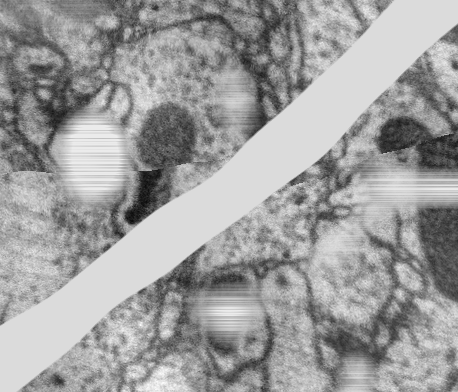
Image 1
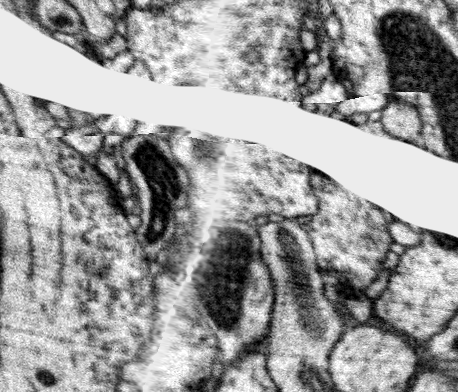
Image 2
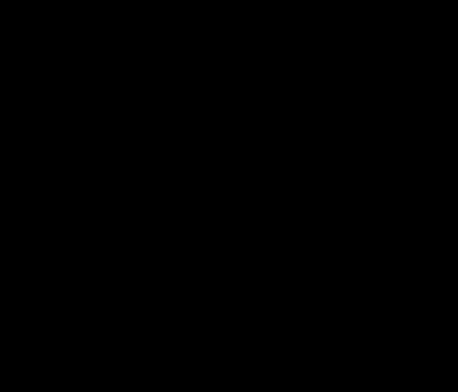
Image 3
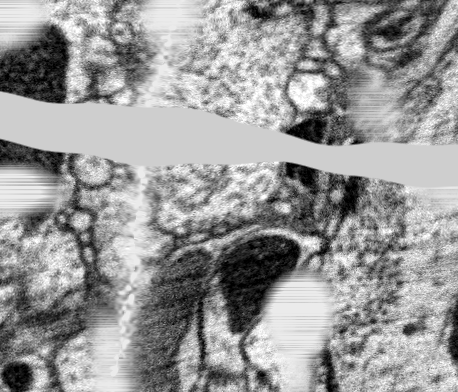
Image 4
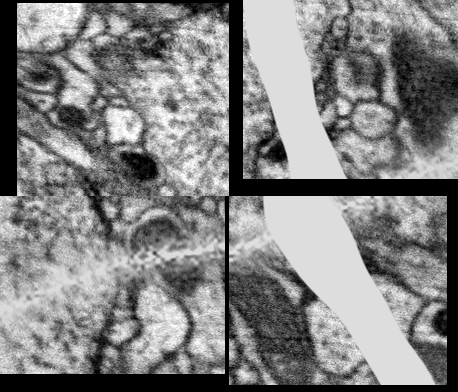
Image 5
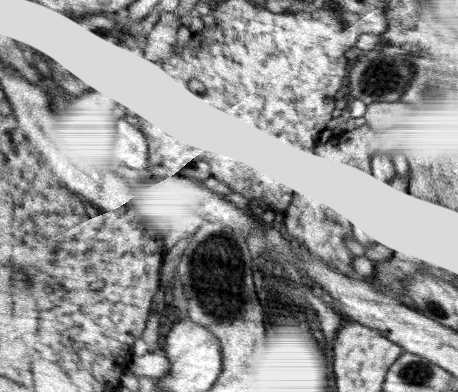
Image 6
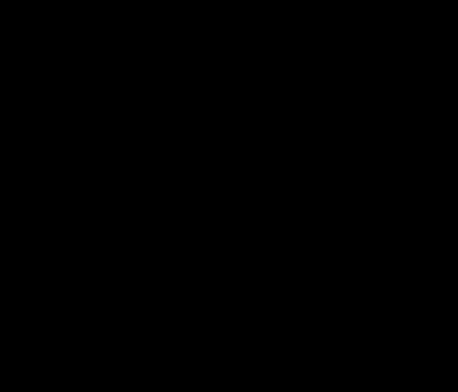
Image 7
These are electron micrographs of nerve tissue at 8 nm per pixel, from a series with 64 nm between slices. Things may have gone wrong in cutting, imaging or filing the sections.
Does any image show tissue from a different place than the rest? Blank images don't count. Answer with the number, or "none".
none

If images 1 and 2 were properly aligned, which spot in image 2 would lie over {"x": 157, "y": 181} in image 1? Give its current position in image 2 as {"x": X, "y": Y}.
{"x": 171, "y": 200}

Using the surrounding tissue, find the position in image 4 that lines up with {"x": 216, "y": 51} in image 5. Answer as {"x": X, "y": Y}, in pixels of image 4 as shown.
{"x": 199, "y": 30}

